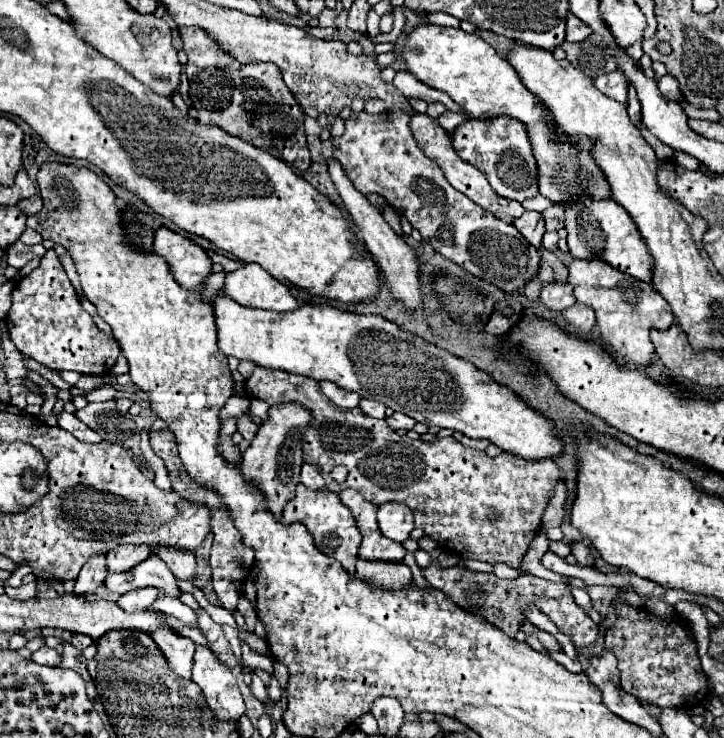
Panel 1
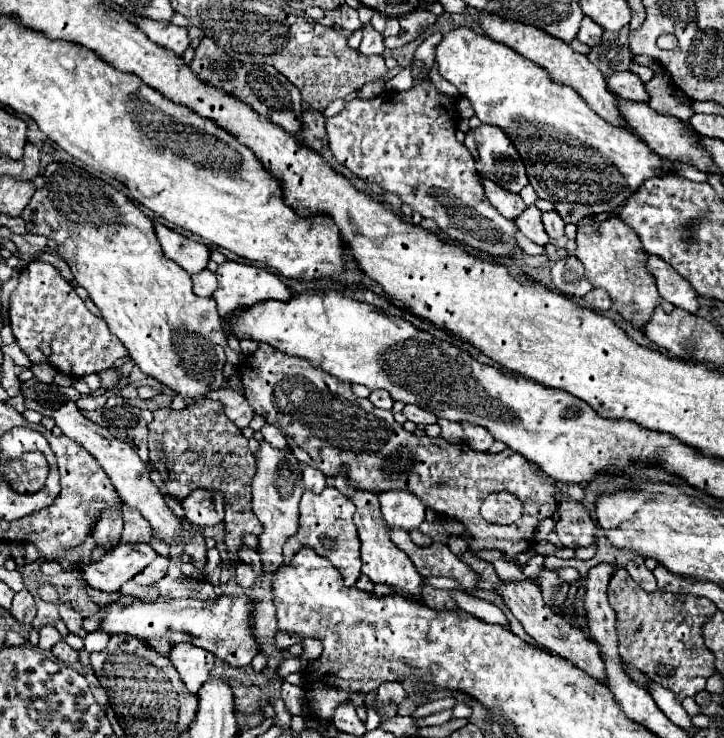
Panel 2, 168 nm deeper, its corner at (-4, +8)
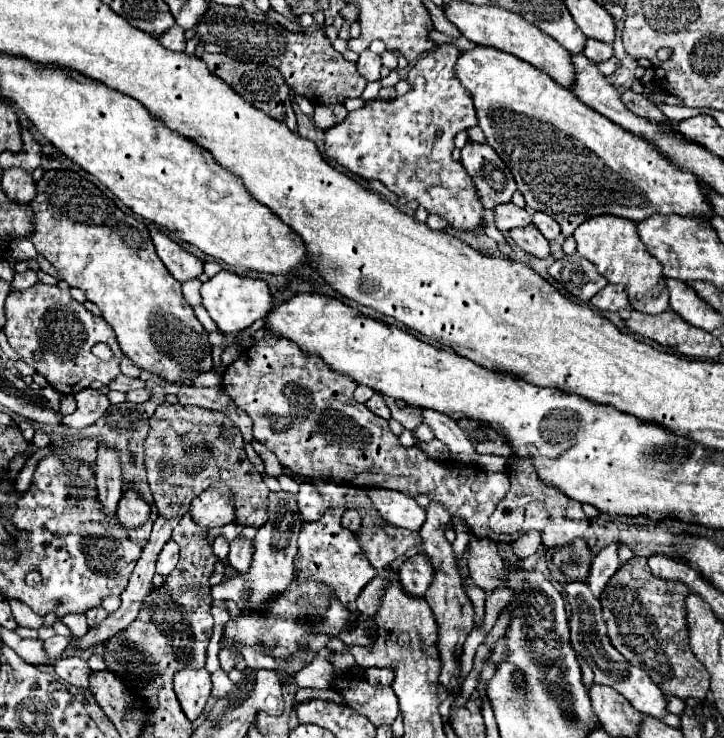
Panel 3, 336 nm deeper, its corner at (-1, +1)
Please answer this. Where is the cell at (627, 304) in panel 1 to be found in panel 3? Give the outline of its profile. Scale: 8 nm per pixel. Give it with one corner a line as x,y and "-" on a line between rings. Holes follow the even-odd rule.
602,215
578,225
578,229
574,231
574,239
578,243
578,255
594,263
598,273
602,273
608,283
622,283
626,287
632,309
650,315
658,315
668,309
668,291
662,275
662,265
646,251
644,243
638,237
634,221
618,219
614,215

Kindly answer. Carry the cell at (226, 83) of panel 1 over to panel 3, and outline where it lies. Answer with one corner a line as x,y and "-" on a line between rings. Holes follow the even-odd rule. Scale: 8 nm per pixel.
204,53
202,61
206,63
206,67
220,77
224,83
228,83
242,99
246,99
250,105
254,105
256,109
264,111
266,115
270,115
276,121
282,121
288,125
290,131
296,131
296,115
292,109
292,97
290,97
290,87
284,83
282,75
278,69
268,67
268,65
254,65
254,63
240,63
228,55
212,55
212,53

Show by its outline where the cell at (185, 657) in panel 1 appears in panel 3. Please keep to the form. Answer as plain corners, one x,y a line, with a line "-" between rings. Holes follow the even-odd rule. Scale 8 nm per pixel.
182,669
174,675
174,691
176,697
182,705
182,711
186,713
186,717
190,721
194,721
208,697
210,697
210,689
212,689
212,681
210,681
210,673
206,669

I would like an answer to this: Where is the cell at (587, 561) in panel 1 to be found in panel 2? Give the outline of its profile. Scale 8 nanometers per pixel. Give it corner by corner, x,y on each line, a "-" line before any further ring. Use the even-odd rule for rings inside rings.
561,498
557,514
559,520
555,524
555,532
563,546
581,548
581,546
589,546
595,540
595,536
591,534
593,530
583,528
585,522
591,520
591,516
581,502
573,498

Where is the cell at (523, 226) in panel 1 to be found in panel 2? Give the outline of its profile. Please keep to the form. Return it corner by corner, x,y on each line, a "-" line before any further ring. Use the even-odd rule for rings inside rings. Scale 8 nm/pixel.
529,206
529,208
527,208
521,216
517,216
513,222
515,222
515,226
517,226
527,238
531,238
535,244
539,244
539,246
549,244
549,236
547,236
547,232
545,232
543,224
541,224
541,212
539,212
537,206

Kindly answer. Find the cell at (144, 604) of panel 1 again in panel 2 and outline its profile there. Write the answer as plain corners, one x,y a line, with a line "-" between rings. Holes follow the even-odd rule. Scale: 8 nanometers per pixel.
157,556
141,574
137,574
133,580
141,586
147,586
147,584
153,584
153,582
159,582
165,574
167,574
167,566
169,566
169,560
163,558
163,556

